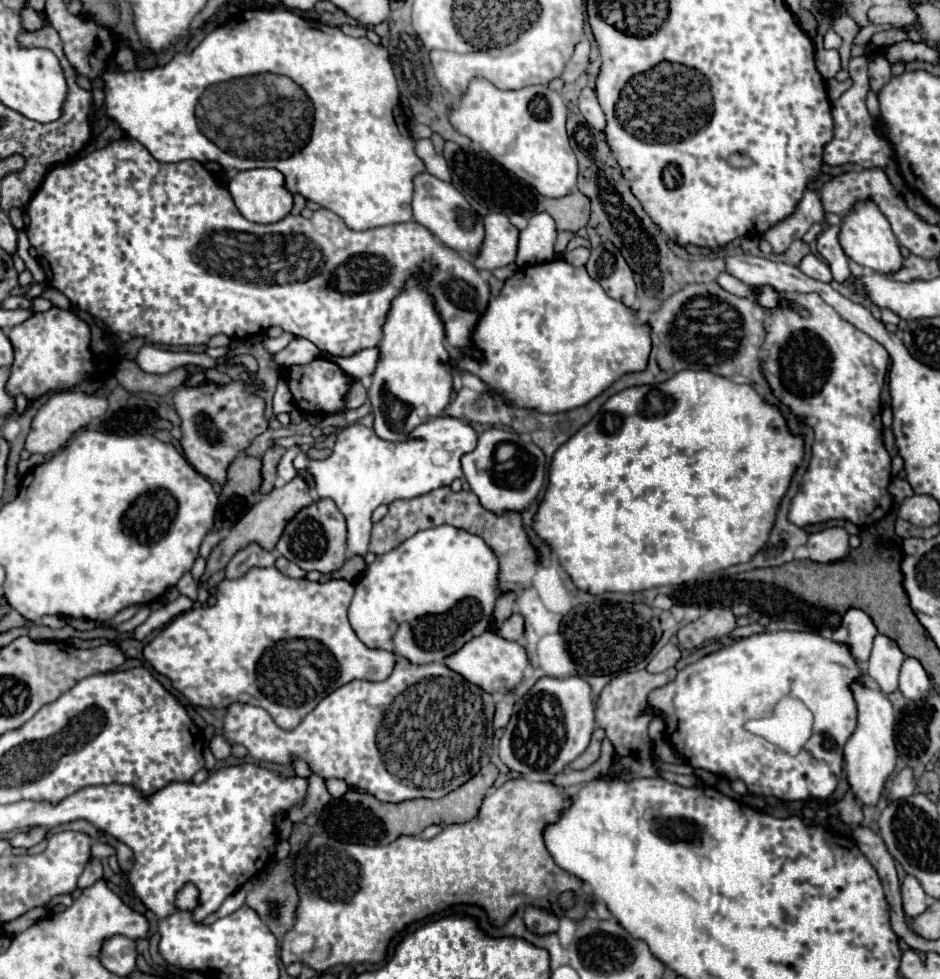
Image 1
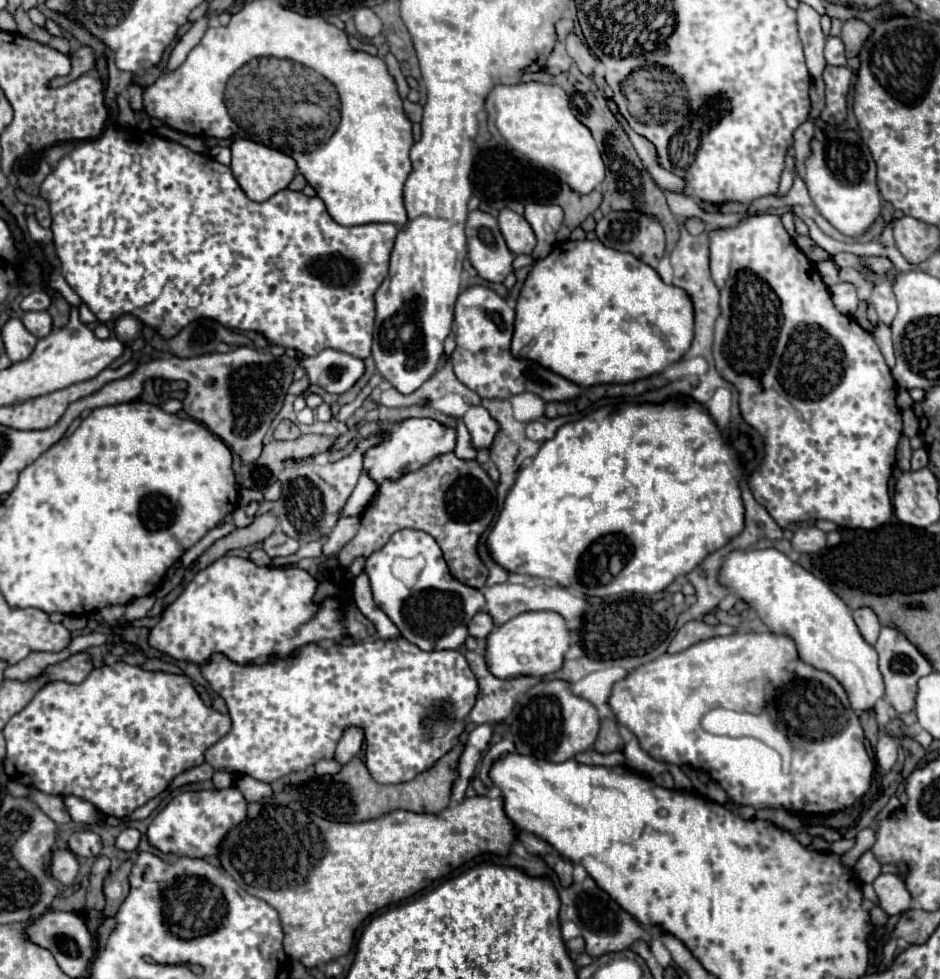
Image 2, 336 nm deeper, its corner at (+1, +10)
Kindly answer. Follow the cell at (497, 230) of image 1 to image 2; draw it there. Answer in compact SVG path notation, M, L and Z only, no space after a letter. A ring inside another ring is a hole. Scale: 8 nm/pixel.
M502 208L498 214L498 226L506 240L506 246L512 254L530 254L536 246L534 232L524 216L512 212L510 208Z

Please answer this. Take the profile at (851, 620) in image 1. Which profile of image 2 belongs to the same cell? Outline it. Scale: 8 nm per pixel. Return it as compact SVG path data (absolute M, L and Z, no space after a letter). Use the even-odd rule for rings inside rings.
M858 608L852 612L852 618L862 634L862 638L868 642L868 644L874 644L876 638L878 638L878 632L880 632L880 622L878 622L878 616L870 610L870 608Z

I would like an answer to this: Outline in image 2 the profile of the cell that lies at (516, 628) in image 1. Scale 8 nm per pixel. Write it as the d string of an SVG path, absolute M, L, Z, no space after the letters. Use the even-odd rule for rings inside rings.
M478 612L478 614L470 620L470 624L468 624L470 636L474 636L474 638L478 638L478 640L486 638L492 630L494 630L494 620L492 620L492 616L490 616L488 612Z

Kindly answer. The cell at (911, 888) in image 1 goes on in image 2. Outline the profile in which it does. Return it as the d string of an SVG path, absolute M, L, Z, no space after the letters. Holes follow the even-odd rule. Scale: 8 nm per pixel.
M880 874L874 880L874 890L880 898L880 908L888 916L896 916L910 910L912 896L898 874Z

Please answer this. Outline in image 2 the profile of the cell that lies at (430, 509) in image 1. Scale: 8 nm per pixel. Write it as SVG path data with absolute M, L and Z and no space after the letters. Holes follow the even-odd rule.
M454 452L442 454L420 470L392 482L386 480L378 488L370 506L362 512L358 534L338 552L338 560L348 566L358 556L368 558L372 552L380 550L394 532L414 528L436 538L454 578L480 590L486 586L488 568L478 556L478 540L496 514L494 496L496 484L478 462L458 460Z

